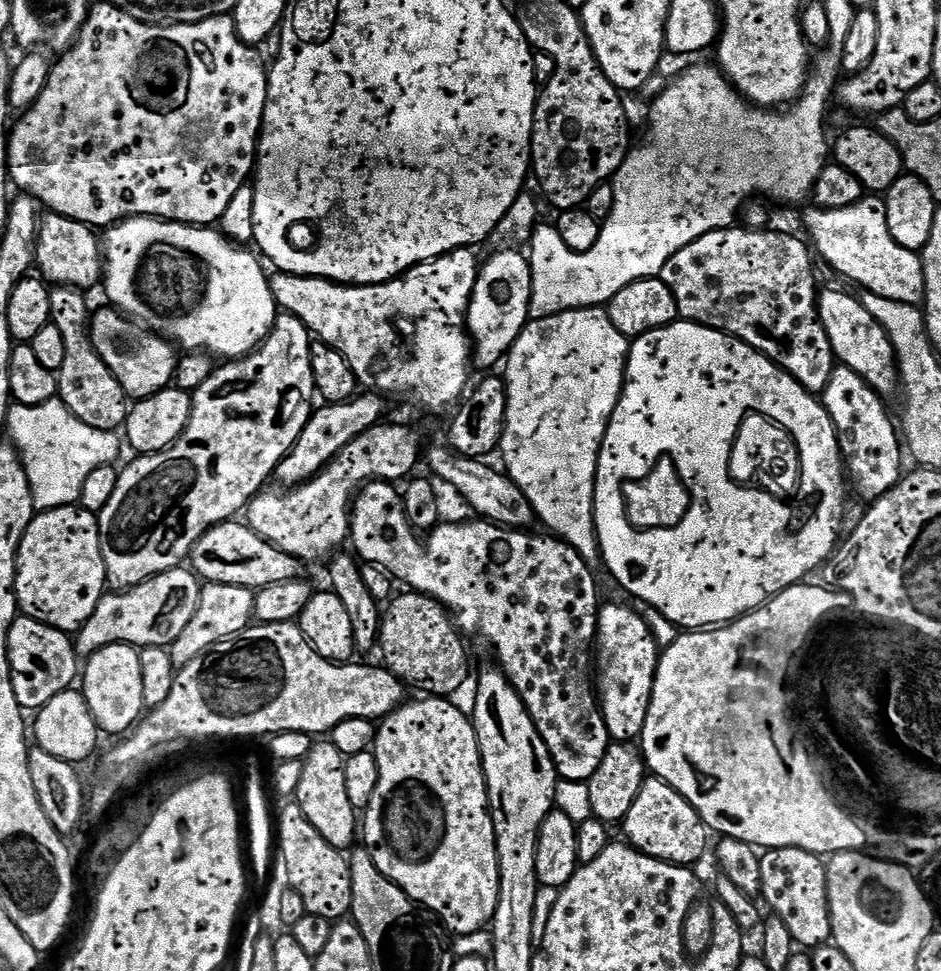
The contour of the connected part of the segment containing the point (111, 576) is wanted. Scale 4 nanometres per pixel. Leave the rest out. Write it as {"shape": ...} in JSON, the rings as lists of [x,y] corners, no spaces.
{"shape":[[[280,312],[276,317],[276,325],[272,327],[272,333],[265,338],[264,343],[256,351],[251,352],[249,356],[242,356],[238,360],[221,363],[219,365],[220,369],[217,367],[205,375],[202,386],[196,388],[196,391],[192,393],[190,422],[186,426],[184,433],[169,448],[161,452],[137,455],[135,458],[132,458],[136,460],[130,461],[125,468],[121,467],[119,469],[118,487],[114,490],[114,495],[110,498],[110,502],[106,502],[104,509],[98,513],[102,558],[106,562],[109,589],[123,590],[125,588],[133,588],[158,574],[162,574],[166,570],[181,567],[189,559],[192,547],[215,524],[223,524],[226,520],[239,517],[247,509],[248,503],[260,495],[262,489],[267,485],[264,483],[268,479],[270,481],[273,479],[276,467],[282,462],[290,449],[295,446],[295,443],[298,442],[299,435],[302,434],[303,428],[313,414],[314,404],[311,404],[311,400],[317,399],[318,396],[316,383],[314,382],[314,370],[312,369],[313,343],[314,337],[302,321],[291,316],[289,312]]]}

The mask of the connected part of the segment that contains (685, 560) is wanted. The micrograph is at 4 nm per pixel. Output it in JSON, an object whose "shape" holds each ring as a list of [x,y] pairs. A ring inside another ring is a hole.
{"shape":[[[679,318],[673,324],[650,330],[629,343],[624,389],[618,398],[618,406],[614,406],[614,414],[600,443],[594,486],[594,522],[603,567],[608,567],[609,574],[634,599],[641,600],[641,605],[658,611],[680,630],[699,630],[729,624],[731,620],[737,620],[747,612],[761,608],[782,590],[811,577],[808,575],[836,551],[838,537],[841,535],[840,523],[844,520],[844,499],[848,492],[850,496],[844,455],[840,452],[840,443],[830,414],[813,393],[805,390],[773,360],[766,358],[766,354],[754,350],[746,342],[730,334]],[[667,456],[676,471],[668,476],[668,484],[672,488],[640,488],[633,494],[632,501],[628,501],[628,484],[646,479]]]}

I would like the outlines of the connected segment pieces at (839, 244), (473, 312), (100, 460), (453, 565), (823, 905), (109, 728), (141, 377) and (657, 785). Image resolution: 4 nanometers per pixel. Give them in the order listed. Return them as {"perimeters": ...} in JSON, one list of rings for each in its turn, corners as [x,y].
{"perimeters":[[[[865,195],[863,200],[854,202],[854,206],[842,206],[842,210],[815,206],[809,209],[804,216],[807,239],[815,255],[819,259],[821,256],[838,275],[857,284],[857,289],[878,294],[878,298],[914,305],[923,301],[924,261],[921,253],[906,250],[906,246],[898,246],[898,242],[894,242],[886,226],[886,206],[879,195]]],[[[514,248],[505,252],[493,251],[491,255],[485,264],[483,261],[479,265],[466,321],[475,367],[477,364],[480,368],[488,368],[484,370],[495,369],[492,367],[507,357],[530,319],[532,265],[529,257]]],[[[59,398],[38,406],[13,403],[8,409],[6,428],[12,431],[11,443],[16,445],[24,463],[32,497],[40,510],[76,504],[86,477],[98,470],[98,466],[115,465],[120,456],[120,444],[122,448],[122,440],[117,433],[86,426],[86,422],[70,414]]],[[[374,480],[364,485],[357,491],[354,503],[350,509],[352,513],[352,530],[350,533],[350,544],[354,549],[355,555],[364,564],[376,564],[379,568],[385,568],[393,581],[400,580],[413,592],[420,592],[424,596],[434,598],[448,609],[451,617],[456,622],[457,628],[461,633],[481,632],[486,639],[492,643],[492,648],[496,651],[496,656],[500,659],[499,667],[502,669],[509,682],[516,687],[516,692],[522,698],[538,734],[542,734],[542,742],[552,755],[552,761],[556,767],[556,775],[561,780],[578,780],[587,782],[594,774],[598,766],[602,764],[602,758],[606,755],[606,750],[610,743],[610,737],[606,722],[603,720],[603,710],[600,708],[597,689],[594,687],[594,645],[596,644],[596,633],[599,626],[599,612],[602,605],[602,598],[596,593],[596,575],[585,560],[564,540],[557,540],[551,534],[544,536],[531,536],[533,533],[528,530],[517,530],[514,528],[504,528],[500,524],[494,524],[490,520],[483,518],[472,518],[469,524],[446,524],[440,522],[430,532],[428,541],[423,544],[419,540],[416,529],[409,522],[404,509],[404,498],[401,489],[395,483],[387,480]]],[[[769,848],[760,856],[762,870],[762,900],[772,909],[771,915],[782,918],[786,930],[790,930],[793,945],[804,950],[815,950],[832,940],[832,915],[828,901],[828,870],[819,856],[797,848]]],[[[130,644],[106,646],[87,657],[85,664],[88,665],[82,668],[82,691],[90,706],[90,714],[96,720],[96,727],[104,734],[131,733],[146,712],[142,698],[142,662],[139,651]]],[[[105,306],[101,312],[93,311],[90,316],[90,335],[93,346],[106,366],[110,366],[114,378],[118,378],[128,397],[152,396],[173,383],[178,363],[177,349],[163,336],[145,330],[123,312],[111,306]]],[[[649,775],[642,782],[634,804],[622,821],[623,839],[642,854],[671,864],[696,866],[708,852],[710,829],[695,808],[674,786],[657,776]]]]}

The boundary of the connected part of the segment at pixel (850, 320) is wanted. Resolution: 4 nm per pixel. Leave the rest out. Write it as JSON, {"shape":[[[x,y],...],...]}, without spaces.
{"shape":[[[828,288],[819,293],[818,307],[820,321],[830,338],[833,357],[843,367],[854,370],[882,398],[897,395],[900,388],[900,372],[896,368],[894,346],[882,326],[874,322],[874,317],[855,295]]]}

